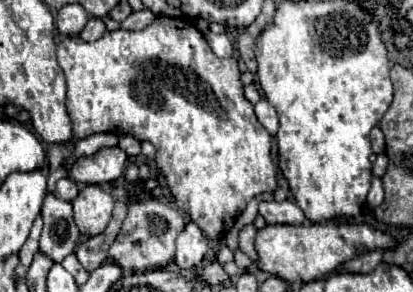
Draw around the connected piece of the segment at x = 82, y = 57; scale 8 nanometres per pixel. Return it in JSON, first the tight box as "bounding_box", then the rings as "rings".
{"bounding_box":[48,16,274,242],"rings":[[[156,16],[144,30],[106,32],[96,42],[82,42],[78,36],[68,36],[58,44],[58,64],[68,84],[66,108],[72,120],[72,140],[66,144],[48,144],[48,194],[60,178],[68,176],[64,160],[70,158],[76,142],[98,132],[112,132],[116,136],[130,134],[140,142],[152,142],[156,146],[156,166],[166,178],[176,206],[214,242],[226,234],[228,224],[242,214],[254,196],[274,192],[270,134],[258,122],[254,106],[244,98],[238,64],[234,58],[216,58],[204,34],[186,16]]]}

